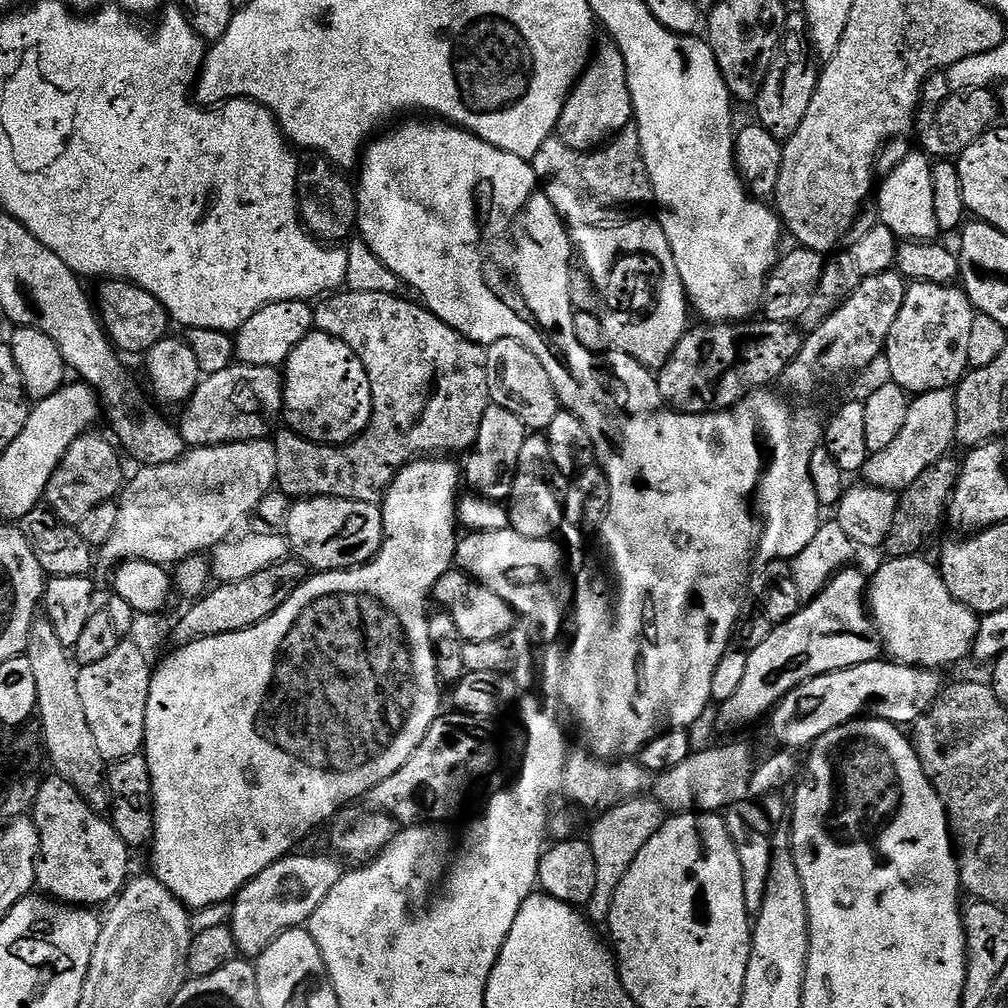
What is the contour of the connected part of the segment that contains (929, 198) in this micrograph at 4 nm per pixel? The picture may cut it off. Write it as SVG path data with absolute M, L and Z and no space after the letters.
M901 138L887 143L878 157L880 177L874 196L878 220L901 241L932 242L941 235L937 215L934 214L933 165L923 151L912 149L908 142Z

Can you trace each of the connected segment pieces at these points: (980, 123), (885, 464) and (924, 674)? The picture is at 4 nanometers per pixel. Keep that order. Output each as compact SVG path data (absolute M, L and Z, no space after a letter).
M979 88L963 95L954 94L945 104L924 111L917 115L914 125L914 136L920 139L919 147L932 158L959 158L974 141L982 138L997 123L998 96L995 91Z
M953 389L919 393L908 405L906 422L902 430L898 430L898 438L894 438L894 442L890 442L886 450L878 450L869 455L862 473L863 483L887 492L905 492L910 486L914 486L914 482L918 482L918 478L922 478L925 470L934 466L934 462L953 451L957 422L958 410Z
M881 658L874 662L859 664L846 670L838 670L830 674L822 674L818 678L808 680L799 684L794 690L786 693L779 704L772 709L770 721L772 720L772 732L776 735L777 745L788 750L796 748L807 749L816 743L816 739L838 726L848 723L849 720L861 718L875 718L878 720L889 720L897 726L911 726L915 724L919 716L924 715L936 697L942 691L940 684L941 673L931 668L918 668L911 664L898 664L888 658Z

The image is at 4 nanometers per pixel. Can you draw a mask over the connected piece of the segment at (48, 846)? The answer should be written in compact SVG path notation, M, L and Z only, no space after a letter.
M48 774L48 777L40 780L40 789L36 795L36 801L32 804L30 819L35 822L40 839L40 858L36 861L35 887L45 897L73 906L96 906L92 904L107 905L115 901L116 897L123 892L124 885L130 879L128 844L122 842L118 830L114 830L111 819L95 812L82 798L82 794L78 794L78 790L74 790L74 786L66 782L66 778Z

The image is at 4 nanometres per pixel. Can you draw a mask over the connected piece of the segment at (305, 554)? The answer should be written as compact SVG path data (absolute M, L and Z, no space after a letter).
M300 498L288 511L286 535L291 555L313 573L360 568L369 564L384 544L384 509L380 504L346 498Z

